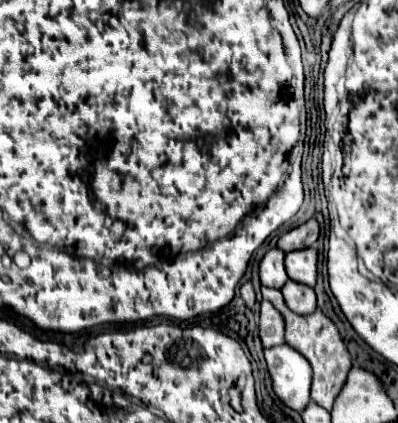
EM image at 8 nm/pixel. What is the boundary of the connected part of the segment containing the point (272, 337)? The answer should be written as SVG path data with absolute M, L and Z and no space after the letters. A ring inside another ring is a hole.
M262 301L260 307L260 341L264 349L284 343L284 319L266 301Z

